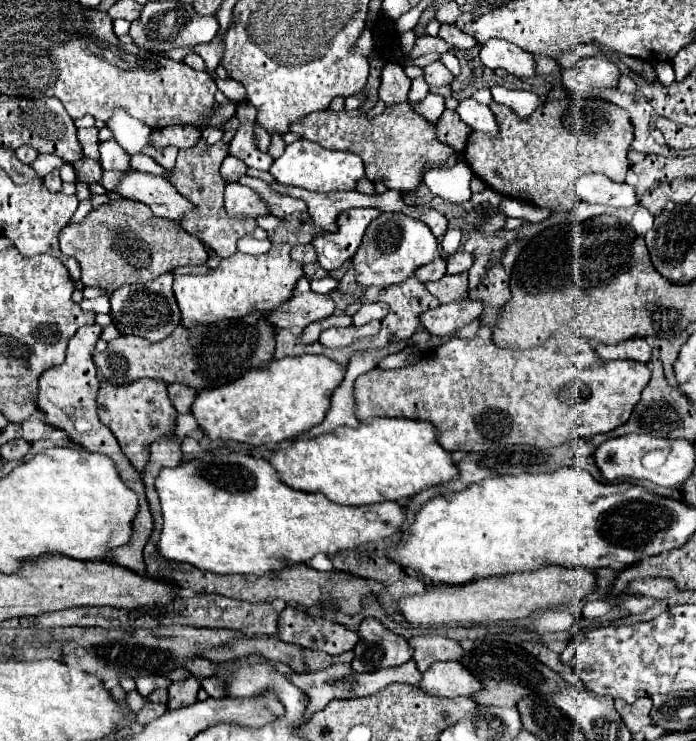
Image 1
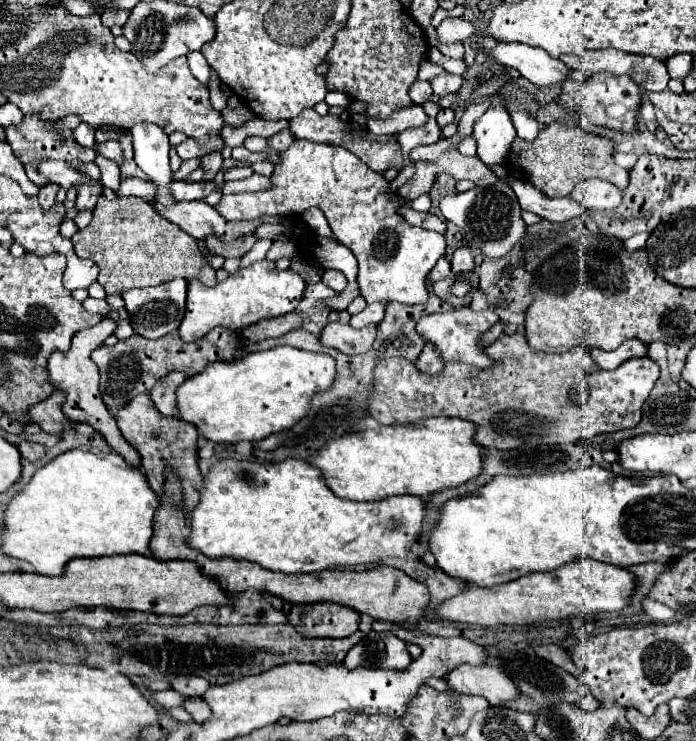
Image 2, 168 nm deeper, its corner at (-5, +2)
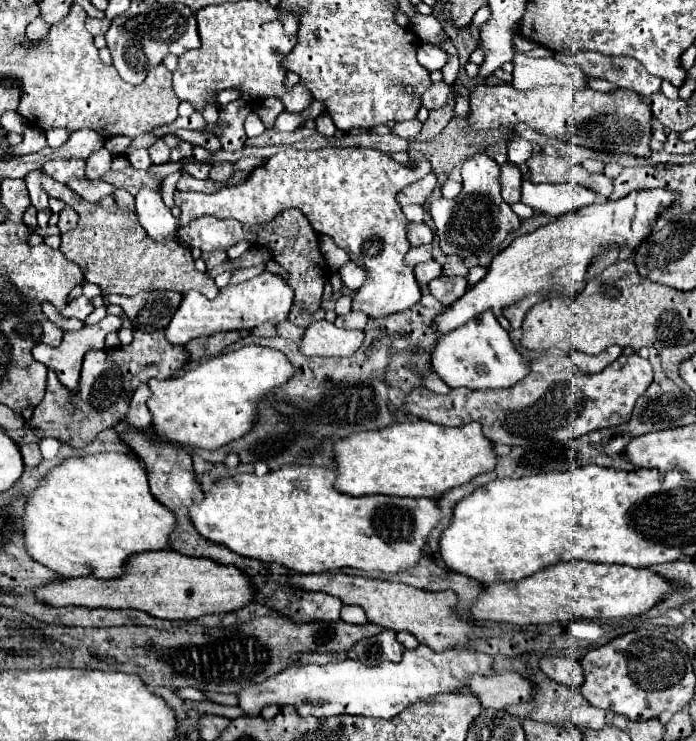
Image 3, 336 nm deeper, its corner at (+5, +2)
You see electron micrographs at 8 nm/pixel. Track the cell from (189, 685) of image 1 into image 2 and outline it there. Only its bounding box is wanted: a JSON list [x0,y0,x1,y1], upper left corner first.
[181,696,209,722]

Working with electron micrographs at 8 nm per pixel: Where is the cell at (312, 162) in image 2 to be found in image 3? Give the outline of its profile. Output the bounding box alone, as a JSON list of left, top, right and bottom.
[173,146,423,318]

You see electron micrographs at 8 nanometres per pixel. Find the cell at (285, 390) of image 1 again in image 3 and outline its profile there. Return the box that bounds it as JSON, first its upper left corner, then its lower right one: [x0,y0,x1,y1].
[147,346,295,450]

